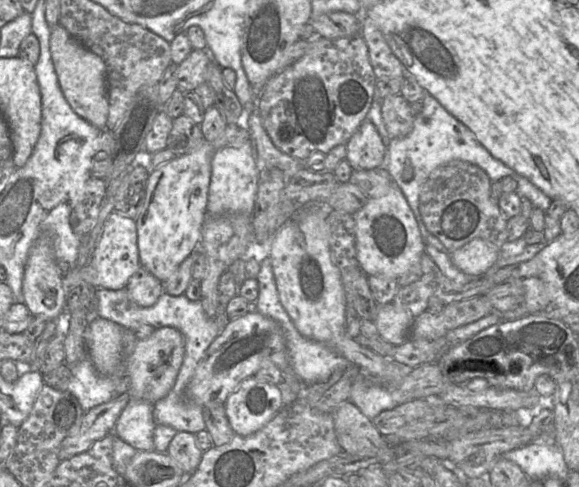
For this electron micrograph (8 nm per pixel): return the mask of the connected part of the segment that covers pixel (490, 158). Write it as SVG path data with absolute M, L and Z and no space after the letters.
M425 94L422 111L415 115L413 129L405 137L390 140L385 154L385 167L392 176L395 184L404 194L419 227L425 245L430 244L439 251L445 251L442 243L425 227L419 210L419 197L421 189L429 175L437 167L452 161L464 161L480 167L486 172L493 182L501 181L505 177L514 178L517 183L517 192L521 197L526 197L533 207L546 211L552 199L544 194L527 178L517 174L500 160L496 159L477 139L476 135L462 122L451 115L432 95Z

